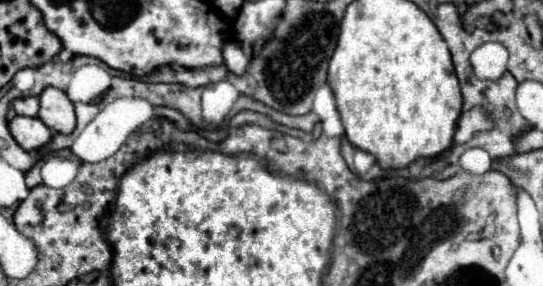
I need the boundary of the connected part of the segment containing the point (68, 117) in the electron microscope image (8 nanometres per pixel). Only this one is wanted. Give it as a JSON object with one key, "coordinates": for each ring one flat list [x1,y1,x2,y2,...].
{"coordinates":[[47,87,41,95,39,95,39,119,53,131,53,133,63,133,63,135,71,135,75,131,77,125,77,117,75,117,75,109,73,103,69,101,69,97,55,89,55,87]]}

